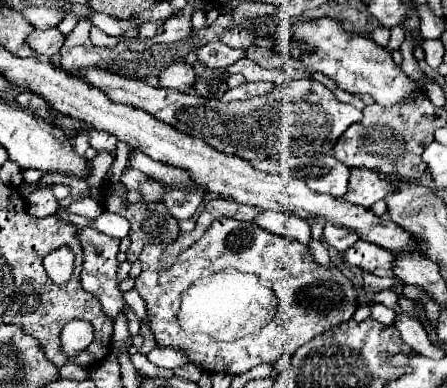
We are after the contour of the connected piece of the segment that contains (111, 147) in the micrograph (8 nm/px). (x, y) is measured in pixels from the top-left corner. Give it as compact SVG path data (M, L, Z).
M87 130L89 132L89 144L95 148L95 150L105 150L109 154L115 154L117 150L117 140L107 134L107 132L99 132L99 130Z

